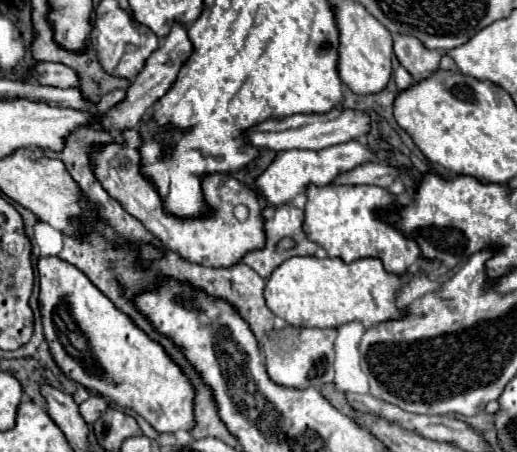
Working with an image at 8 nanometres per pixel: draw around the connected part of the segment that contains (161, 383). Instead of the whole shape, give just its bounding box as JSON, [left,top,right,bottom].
[38,257,196,433]

